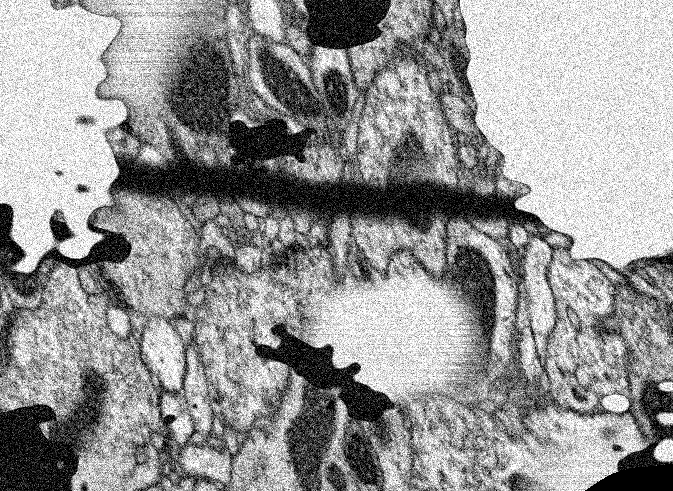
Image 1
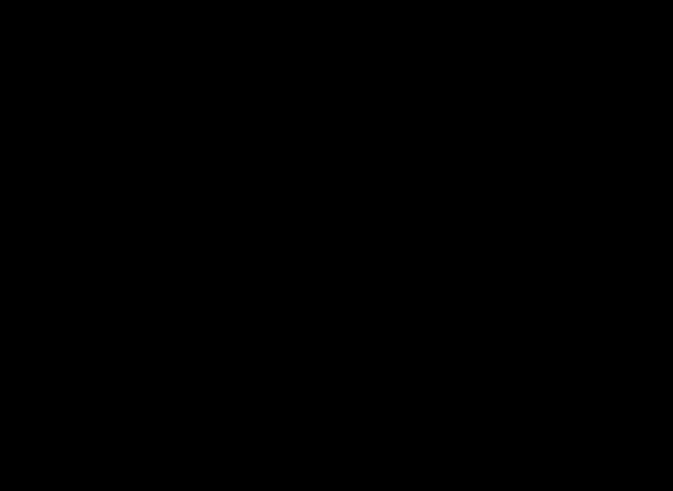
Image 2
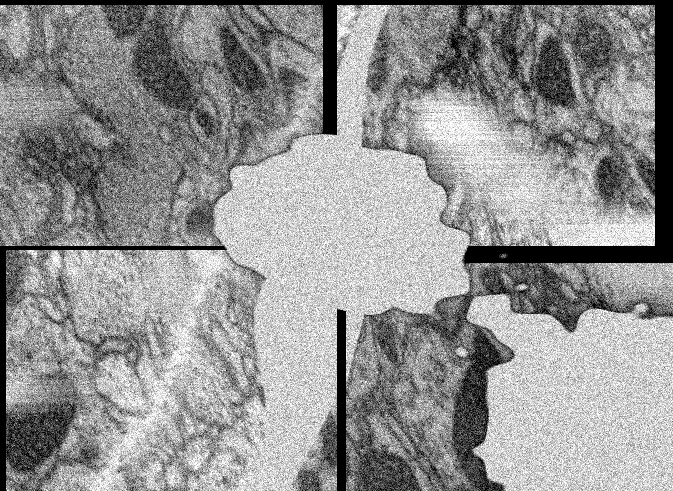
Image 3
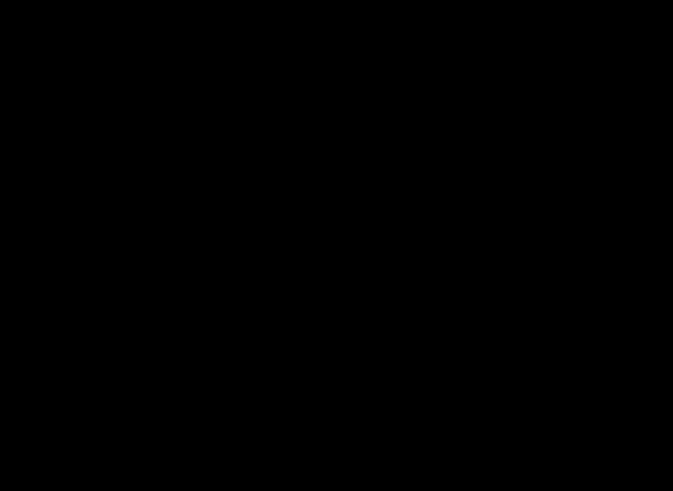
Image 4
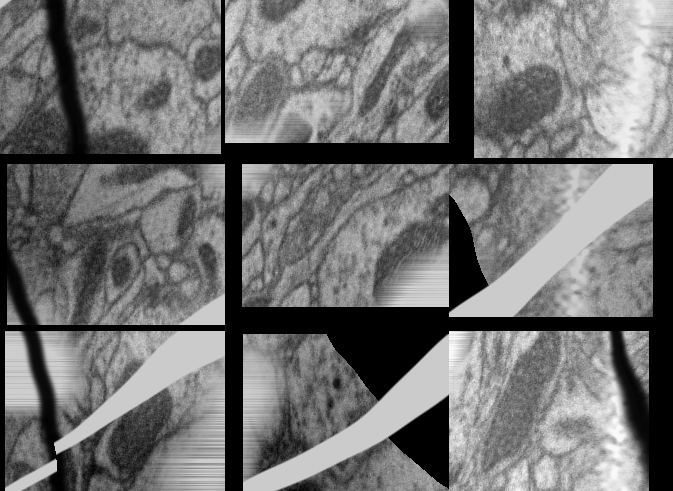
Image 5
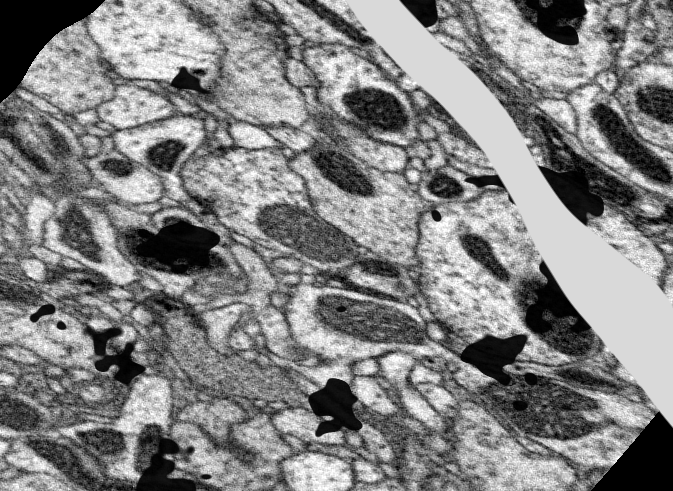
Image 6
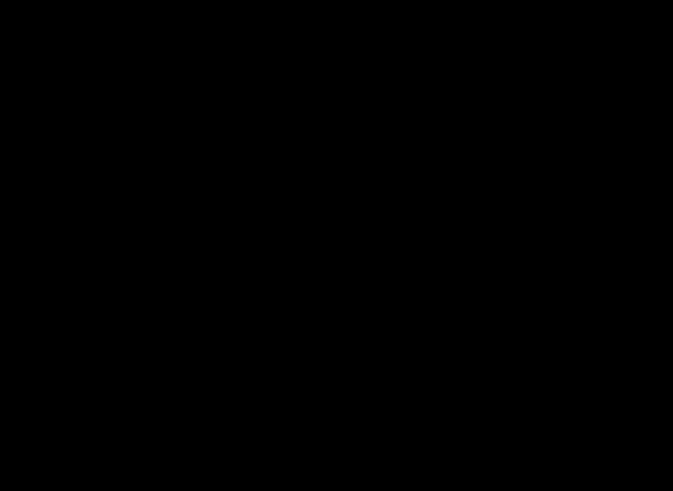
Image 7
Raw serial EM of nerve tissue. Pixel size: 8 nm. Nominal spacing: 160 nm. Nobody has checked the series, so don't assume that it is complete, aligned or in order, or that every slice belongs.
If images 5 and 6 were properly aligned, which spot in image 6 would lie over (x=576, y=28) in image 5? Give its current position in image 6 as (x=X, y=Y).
(x=220, y=489)

